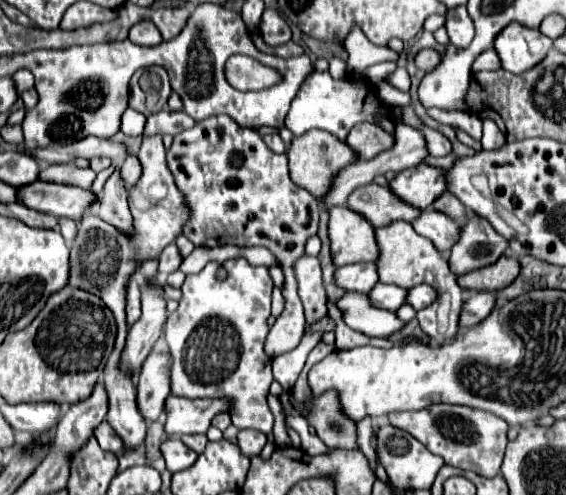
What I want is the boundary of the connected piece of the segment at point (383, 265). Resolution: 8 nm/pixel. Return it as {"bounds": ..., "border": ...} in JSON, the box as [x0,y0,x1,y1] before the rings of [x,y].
{"bounds":[376,221,462,315],"border":[[[394,221],[386,227],[376,229],[376,243],[378,243],[378,279],[382,283],[398,285],[402,288],[412,288],[416,285],[426,284],[434,287],[436,291],[446,289],[446,293],[452,293],[452,307],[450,315],[460,313],[462,305],[462,289],[456,283],[456,275],[448,269],[448,261],[440,257],[438,249],[424,237],[420,237],[410,223],[406,221]]]}

